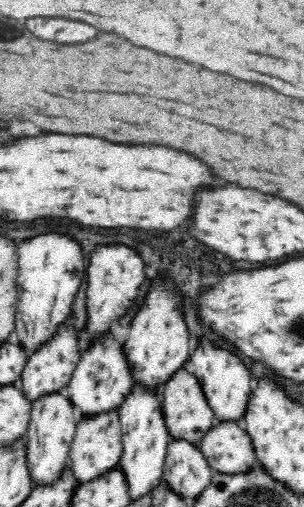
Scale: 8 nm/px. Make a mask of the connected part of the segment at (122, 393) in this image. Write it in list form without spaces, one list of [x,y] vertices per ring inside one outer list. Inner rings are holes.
[[[111,333],[107,334],[102,342],[93,344],[81,354],[71,381],[63,391],[75,409],[78,419],[109,414],[112,411],[117,411],[126,402],[127,396],[133,389],[133,378],[129,374],[127,365],[121,345]]]

